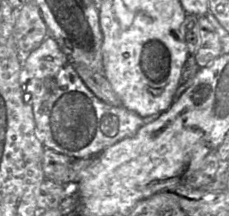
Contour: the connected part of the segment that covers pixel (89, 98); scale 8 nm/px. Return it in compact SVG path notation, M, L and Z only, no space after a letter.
M48 35L37 49L23 56L20 80L26 96L29 95L28 103L33 109L36 137L44 148L49 148L72 159L95 157L117 142L133 137L143 125L158 117L143 118L123 106L111 106L97 98L85 85L69 57L51 35Z

